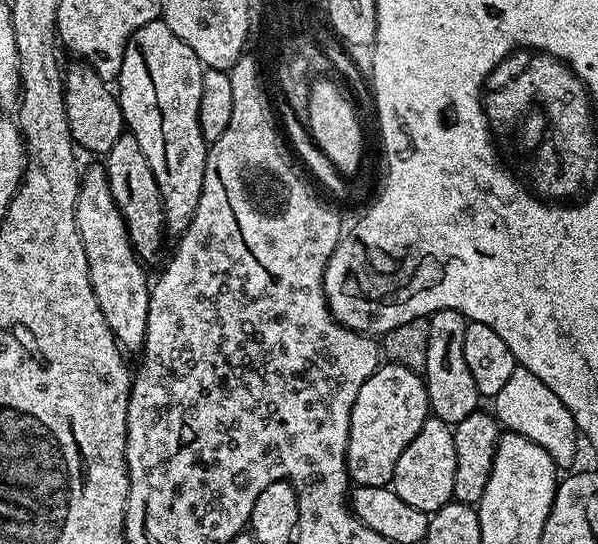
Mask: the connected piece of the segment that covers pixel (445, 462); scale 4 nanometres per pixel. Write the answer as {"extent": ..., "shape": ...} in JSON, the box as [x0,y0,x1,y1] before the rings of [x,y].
{"extent":[393,416,457,515],"shape":[[[428,416],[426,423],[417,431],[417,439],[401,451],[393,478],[393,488],[405,503],[425,511],[429,515],[436,513],[453,500],[453,475],[457,471],[457,459],[453,447],[453,429],[437,416]]]}

